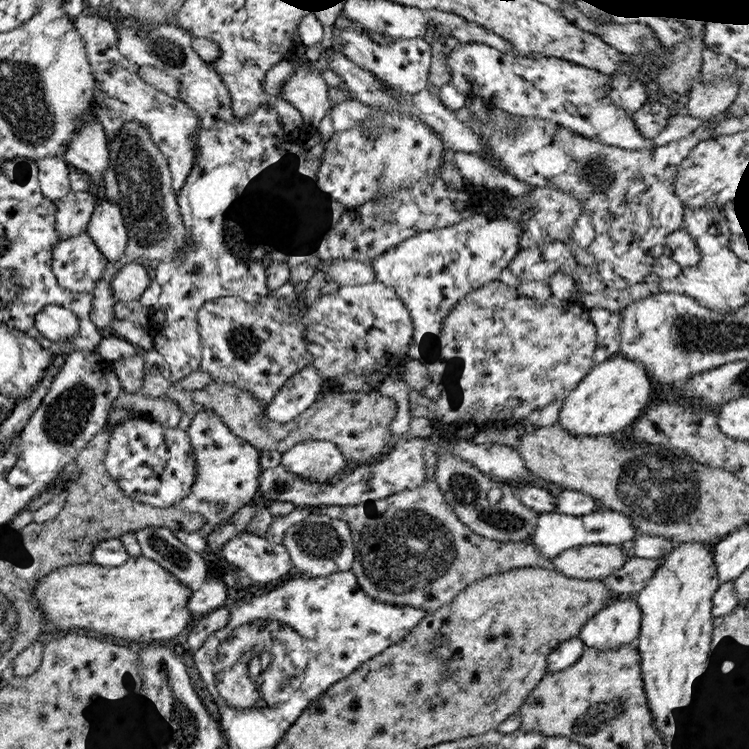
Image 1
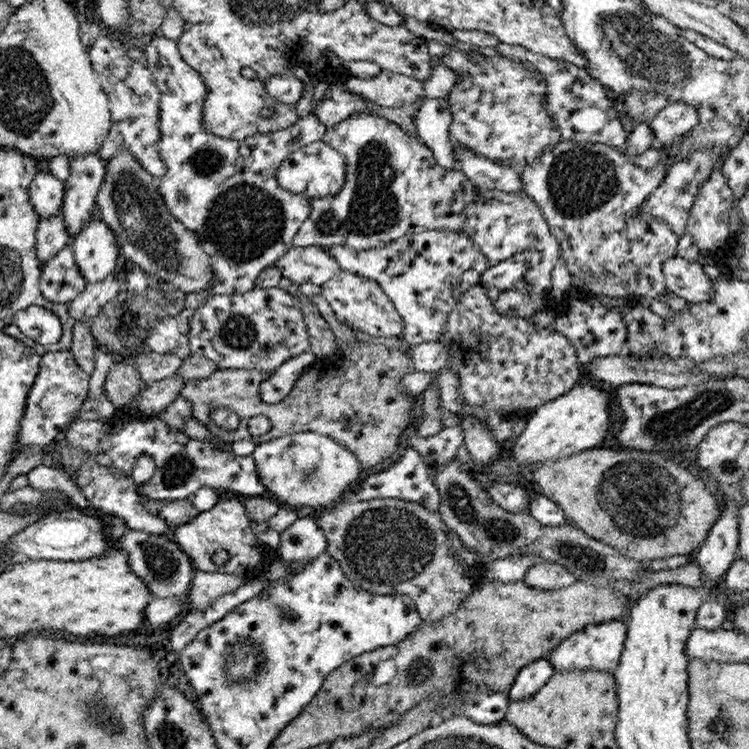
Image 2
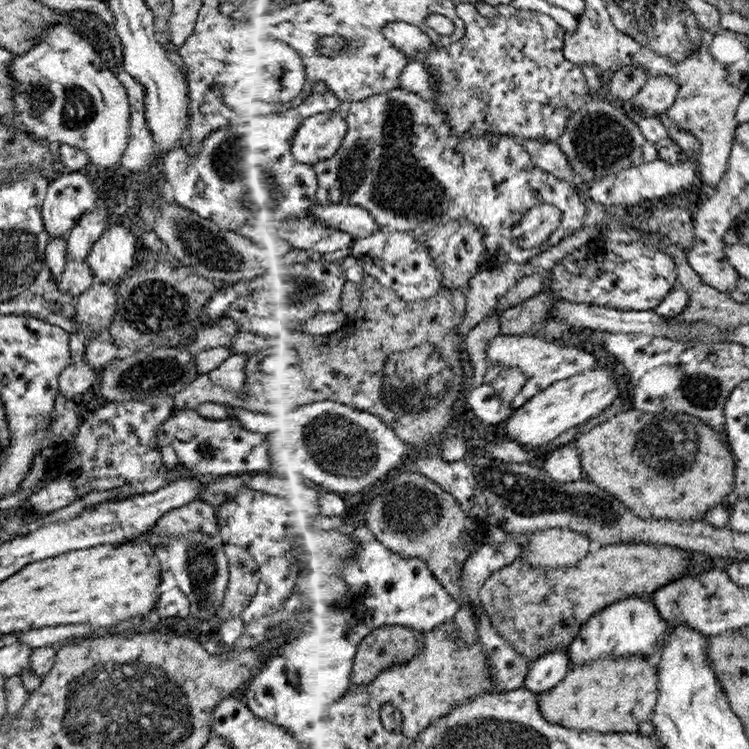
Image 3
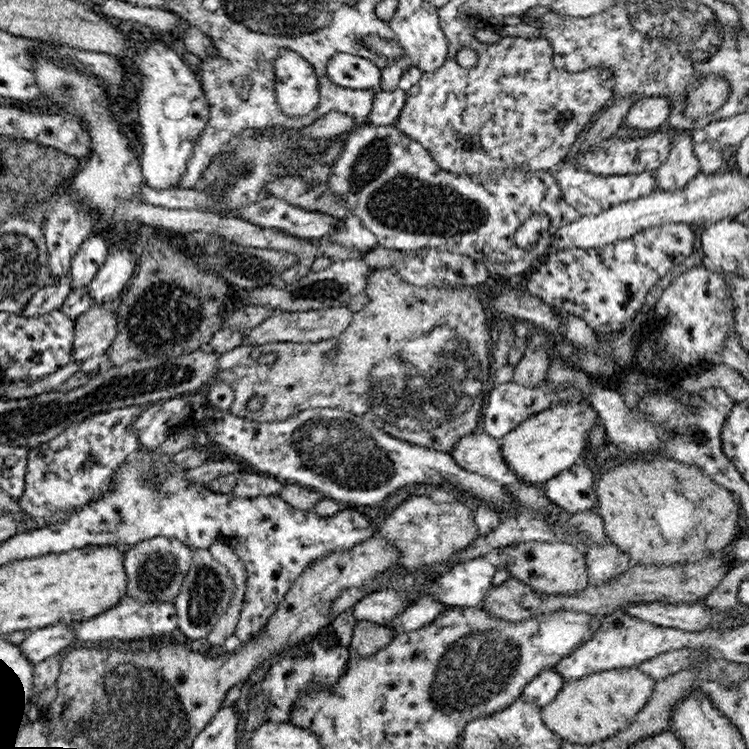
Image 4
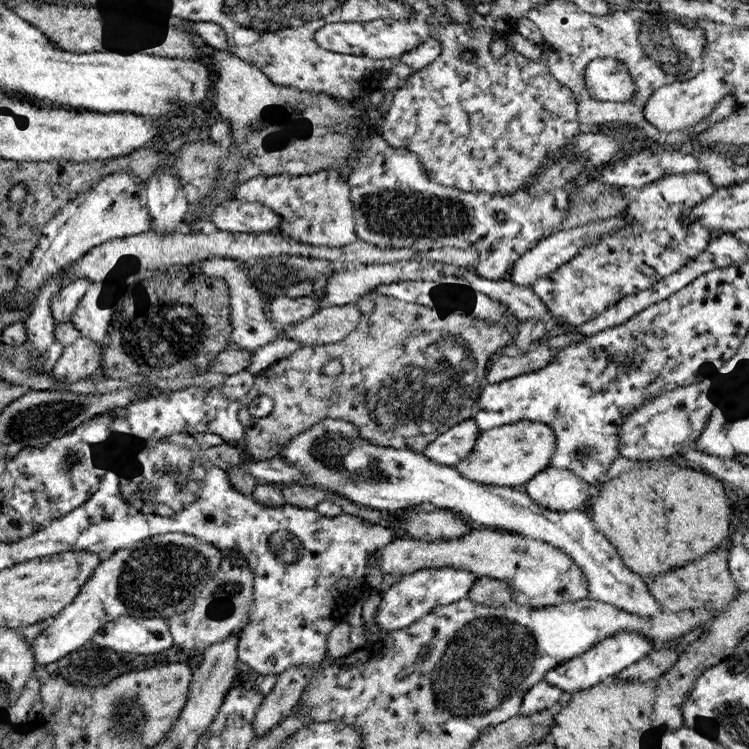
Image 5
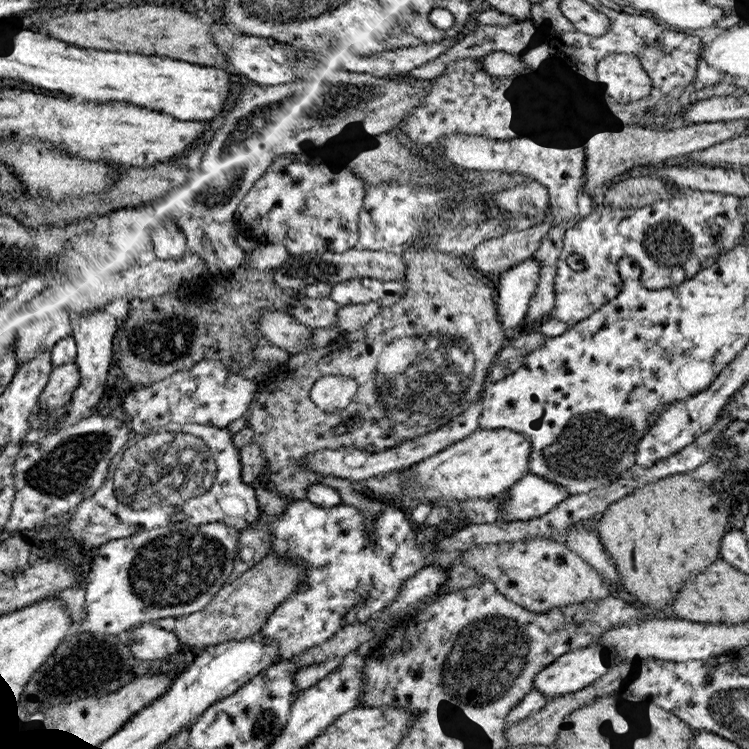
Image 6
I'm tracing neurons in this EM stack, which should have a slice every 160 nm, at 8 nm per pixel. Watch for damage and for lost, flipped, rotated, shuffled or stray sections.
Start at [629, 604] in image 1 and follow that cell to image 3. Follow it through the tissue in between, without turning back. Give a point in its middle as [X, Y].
[630, 627]

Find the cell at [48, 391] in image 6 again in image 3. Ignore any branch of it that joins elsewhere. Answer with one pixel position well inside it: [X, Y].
[94, 309]

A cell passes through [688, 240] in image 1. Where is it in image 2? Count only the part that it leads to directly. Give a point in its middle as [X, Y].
[686, 278]

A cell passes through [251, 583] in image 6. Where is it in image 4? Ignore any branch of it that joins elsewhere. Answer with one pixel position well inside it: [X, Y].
[207, 588]

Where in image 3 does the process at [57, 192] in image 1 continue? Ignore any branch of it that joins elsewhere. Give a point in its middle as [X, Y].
[69, 195]

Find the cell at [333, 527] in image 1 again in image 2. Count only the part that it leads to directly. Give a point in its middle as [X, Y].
[303, 542]

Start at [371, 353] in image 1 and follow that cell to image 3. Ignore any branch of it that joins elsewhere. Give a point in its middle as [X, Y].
[399, 263]

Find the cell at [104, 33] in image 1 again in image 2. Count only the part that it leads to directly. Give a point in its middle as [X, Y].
[133, 98]

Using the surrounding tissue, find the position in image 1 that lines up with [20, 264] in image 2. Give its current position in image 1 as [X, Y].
[37, 269]

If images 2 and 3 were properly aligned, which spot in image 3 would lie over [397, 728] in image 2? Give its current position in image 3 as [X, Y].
[424, 700]

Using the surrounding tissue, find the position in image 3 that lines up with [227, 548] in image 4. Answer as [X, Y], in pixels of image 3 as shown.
[237, 551]

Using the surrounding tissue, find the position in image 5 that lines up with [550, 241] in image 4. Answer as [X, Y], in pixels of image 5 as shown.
[547, 246]

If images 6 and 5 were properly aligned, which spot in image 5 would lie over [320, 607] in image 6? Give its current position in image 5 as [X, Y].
[316, 611]

